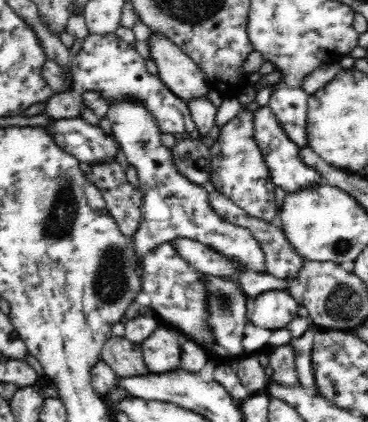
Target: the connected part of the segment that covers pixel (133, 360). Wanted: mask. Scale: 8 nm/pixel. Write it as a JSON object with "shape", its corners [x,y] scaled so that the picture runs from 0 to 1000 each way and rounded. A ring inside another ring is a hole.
{"shape":[[[304,796],[283,815],[269,851],[283,855],[321,893],[408,884],[394,870],[383,818],[353,810],[342,799]]]}

